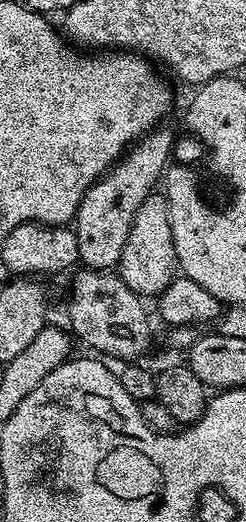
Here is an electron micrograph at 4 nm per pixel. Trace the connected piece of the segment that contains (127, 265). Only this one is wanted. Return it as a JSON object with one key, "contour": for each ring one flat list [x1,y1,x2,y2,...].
{"contour":[[152,193,141,205,129,229,125,249,121,249,117,274,125,281,125,285,129,285,132,293,140,297,158,297,177,277,175,246,166,194]]}

